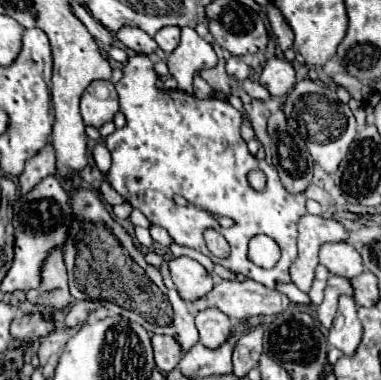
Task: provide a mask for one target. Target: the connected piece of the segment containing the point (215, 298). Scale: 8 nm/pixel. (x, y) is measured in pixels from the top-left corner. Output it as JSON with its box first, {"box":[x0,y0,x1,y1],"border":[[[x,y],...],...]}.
{"box":[190,281,290,321],"border":[[[220,281],[218,285],[214,285],[214,289],[206,295],[200,297],[198,301],[192,301],[190,307],[196,311],[204,311],[208,307],[218,307],[222,313],[226,313],[232,321],[242,321],[246,317],[258,317],[258,315],[276,315],[282,313],[288,307],[290,299],[274,289],[268,289],[264,285],[258,285],[256,281]]]}

